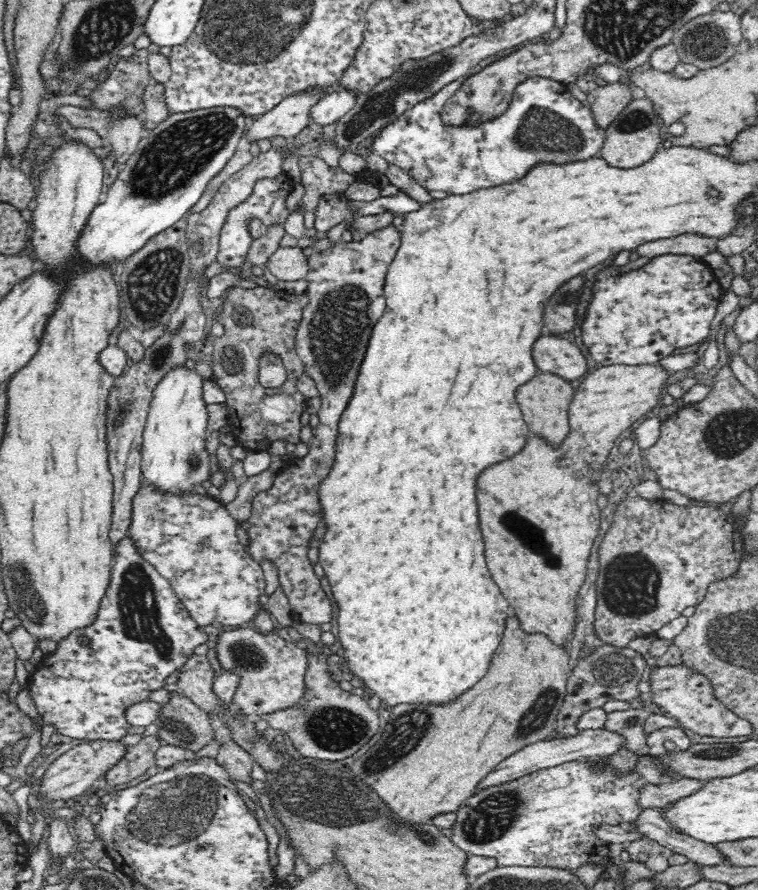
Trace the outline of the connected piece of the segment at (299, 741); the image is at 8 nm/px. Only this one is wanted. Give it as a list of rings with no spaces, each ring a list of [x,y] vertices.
[[[308,652],[306,657],[306,691],[302,699],[292,707],[246,717],[246,721],[256,724],[260,719],[265,720],[270,729],[285,733],[294,748],[304,757],[328,761],[352,757],[356,750],[360,750],[380,730],[378,712],[370,708],[362,697],[340,689],[339,682],[335,682],[328,672],[324,654]]]

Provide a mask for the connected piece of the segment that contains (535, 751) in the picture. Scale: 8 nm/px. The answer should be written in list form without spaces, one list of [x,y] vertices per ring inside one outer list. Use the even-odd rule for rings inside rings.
[[[605,729],[582,730],[577,736],[564,736],[560,738],[560,740],[536,741],[532,744],[528,744],[528,746],[524,746],[524,748],[520,748],[518,752],[514,752],[514,754],[508,756],[508,758],[501,760],[500,764],[498,764],[492,772],[489,772],[476,784],[474,793],[478,794],[477,792],[485,788],[498,786],[510,782],[511,780],[522,778],[543,768],[552,768],[560,766],[562,763],[578,761],[582,757],[608,756],[608,754],[620,750],[622,744],[624,744],[622,736]]]

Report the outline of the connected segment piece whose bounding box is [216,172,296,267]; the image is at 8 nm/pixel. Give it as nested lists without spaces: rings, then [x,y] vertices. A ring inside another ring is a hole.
[[[280,172],[274,178],[258,178],[253,187],[252,195],[241,204],[229,211],[228,217],[220,233],[218,233],[219,250],[217,261],[226,267],[240,267],[247,256],[250,246],[249,224],[260,220],[266,227],[286,223],[292,212],[287,207],[287,198],[293,190],[295,180],[285,172]]]

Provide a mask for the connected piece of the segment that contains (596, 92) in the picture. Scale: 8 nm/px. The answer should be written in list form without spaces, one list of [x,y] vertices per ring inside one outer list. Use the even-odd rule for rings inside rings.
[[[616,80],[600,86],[592,84],[585,96],[585,102],[591,108],[596,124],[608,128],[608,124],[632,102],[632,90],[628,80]]]

